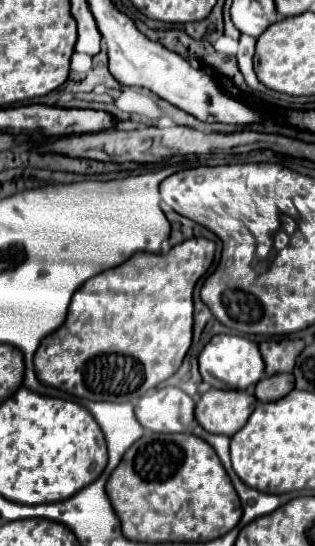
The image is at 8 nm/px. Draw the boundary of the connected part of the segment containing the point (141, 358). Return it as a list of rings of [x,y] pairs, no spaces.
[[[205,237],[187,239],[169,253],[135,253],[125,263],[85,281],[73,297],[65,323],[47,335],[35,351],[35,375],[41,383],[93,401],[129,401],[169,379],[181,365],[193,335],[193,287],[209,269],[215,243]]]

